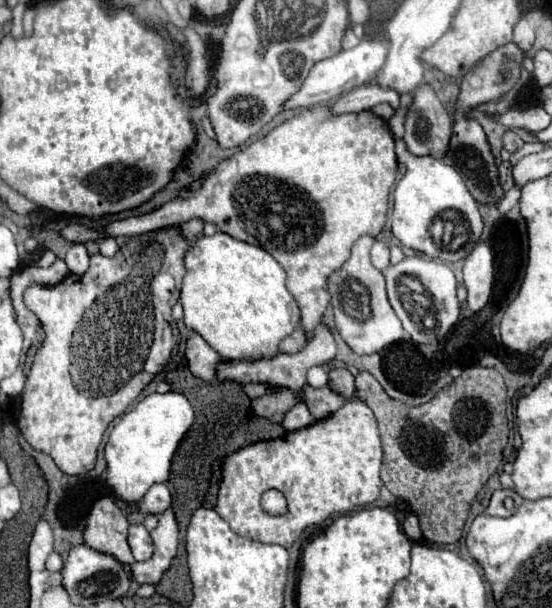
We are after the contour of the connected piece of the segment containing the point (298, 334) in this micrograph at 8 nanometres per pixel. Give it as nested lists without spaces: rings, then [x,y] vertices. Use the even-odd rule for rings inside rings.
[[[298,326],[286,340],[280,344],[280,352],[300,352],[306,346],[306,334],[304,328]]]

